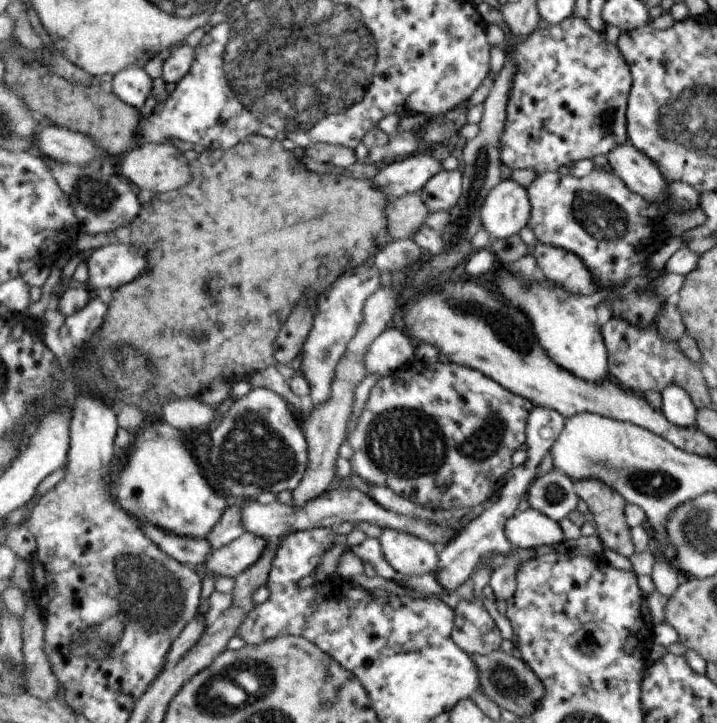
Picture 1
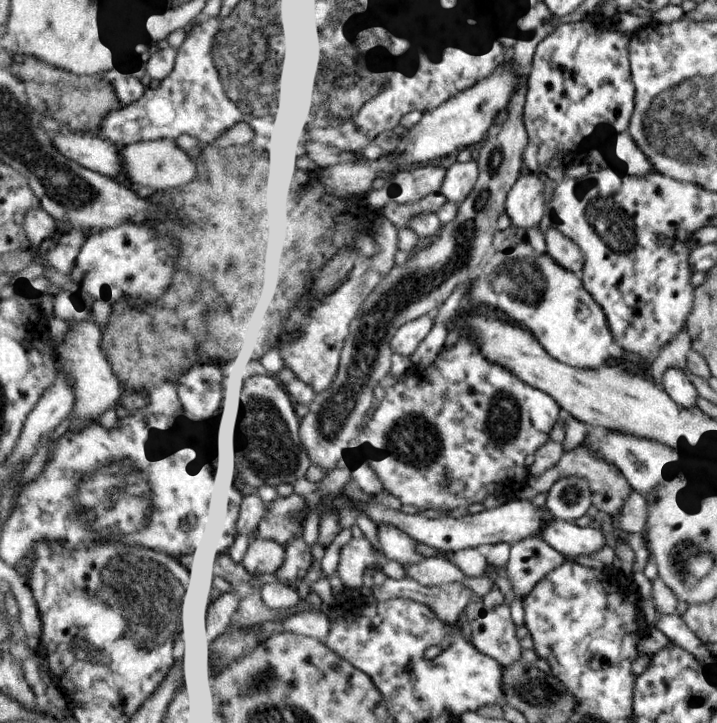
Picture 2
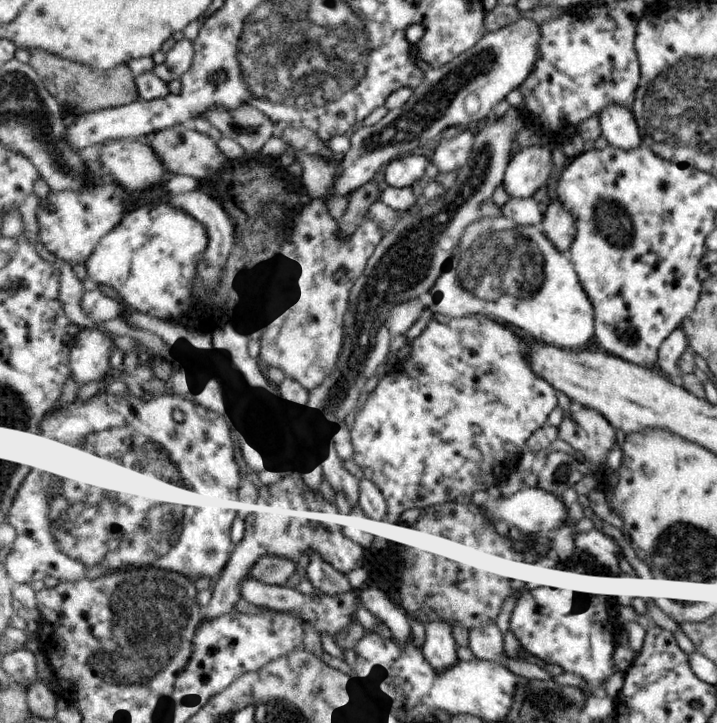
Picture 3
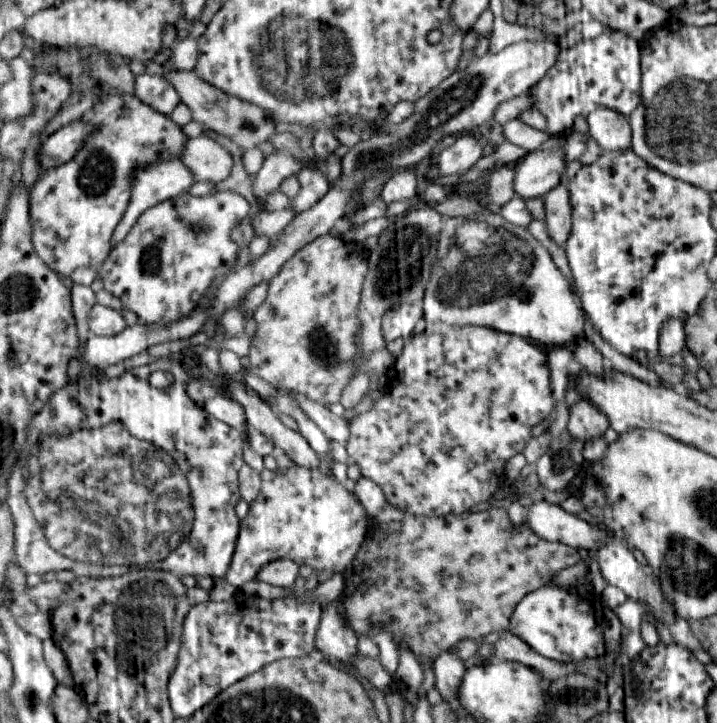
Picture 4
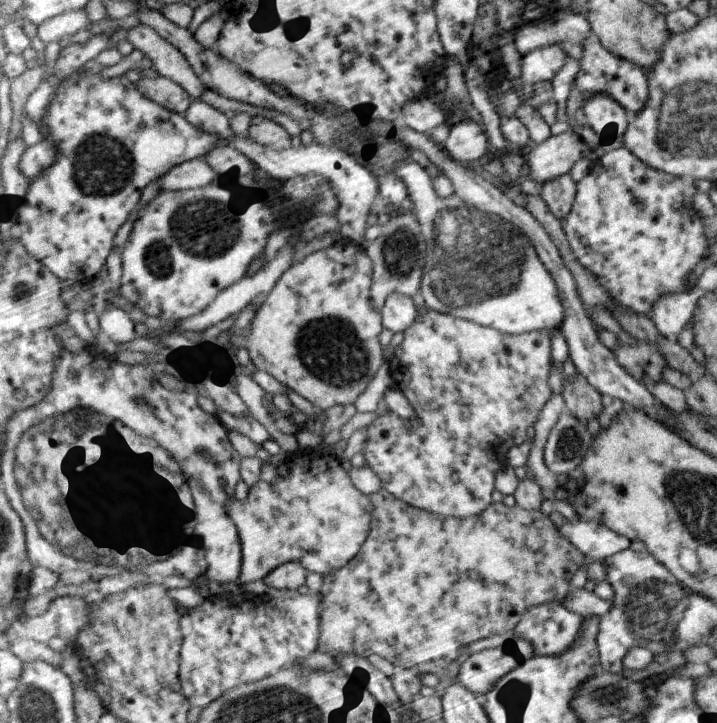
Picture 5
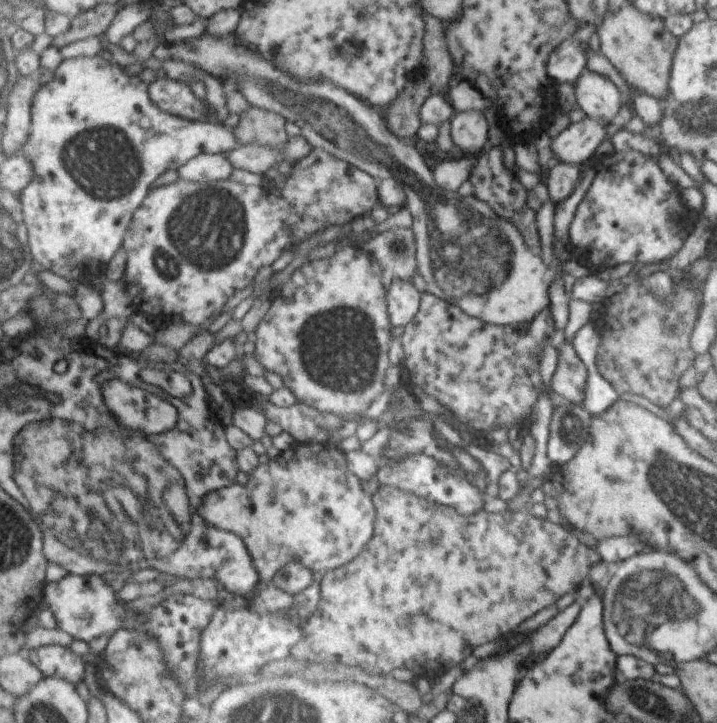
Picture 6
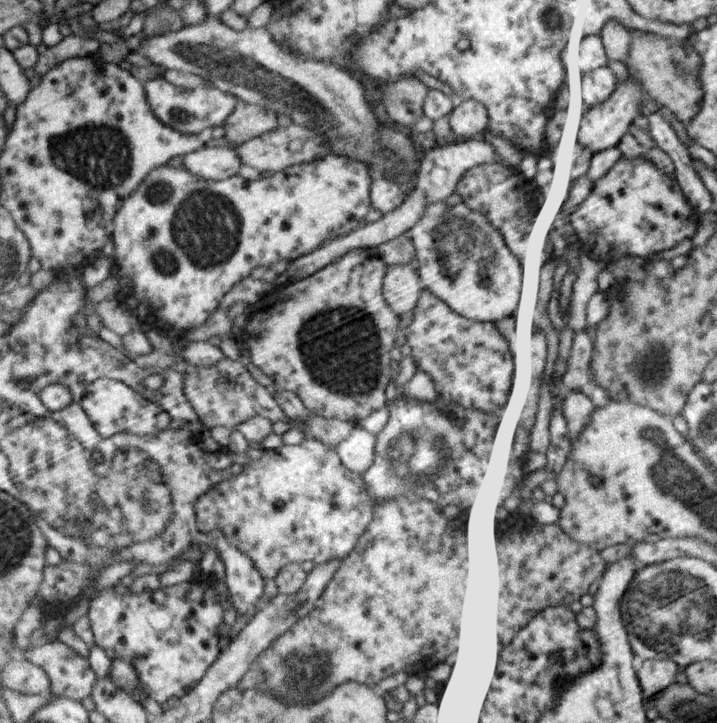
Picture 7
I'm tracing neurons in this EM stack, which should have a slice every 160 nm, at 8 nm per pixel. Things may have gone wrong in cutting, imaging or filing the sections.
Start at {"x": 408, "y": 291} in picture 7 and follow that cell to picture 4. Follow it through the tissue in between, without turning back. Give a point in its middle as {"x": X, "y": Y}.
{"x": 400, "y": 321}

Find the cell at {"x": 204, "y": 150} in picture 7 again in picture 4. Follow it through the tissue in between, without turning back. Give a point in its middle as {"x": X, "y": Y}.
{"x": 166, "y": 180}

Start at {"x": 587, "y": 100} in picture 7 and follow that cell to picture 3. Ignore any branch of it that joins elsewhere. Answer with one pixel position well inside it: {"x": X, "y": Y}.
{"x": 619, "y": 127}

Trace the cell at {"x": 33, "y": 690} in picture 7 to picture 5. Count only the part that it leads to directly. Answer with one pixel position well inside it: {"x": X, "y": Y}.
{"x": 1, "y": 672}

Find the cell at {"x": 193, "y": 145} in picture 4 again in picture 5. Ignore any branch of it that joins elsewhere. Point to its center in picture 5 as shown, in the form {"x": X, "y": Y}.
{"x": 228, "y": 160}

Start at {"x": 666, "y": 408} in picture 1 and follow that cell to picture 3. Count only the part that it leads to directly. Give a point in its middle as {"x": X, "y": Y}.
{"x": 670, "y": 351}

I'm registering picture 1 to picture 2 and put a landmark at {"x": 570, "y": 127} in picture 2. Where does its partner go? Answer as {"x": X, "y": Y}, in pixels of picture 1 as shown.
{"x": 564, "y": 126}

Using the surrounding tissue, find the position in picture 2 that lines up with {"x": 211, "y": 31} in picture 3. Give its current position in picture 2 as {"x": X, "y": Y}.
{"x": 195, "y": 33}

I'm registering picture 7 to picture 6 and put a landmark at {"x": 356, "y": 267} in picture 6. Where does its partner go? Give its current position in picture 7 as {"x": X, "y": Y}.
{"x": 350, "y": 266}

